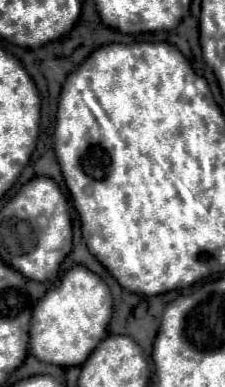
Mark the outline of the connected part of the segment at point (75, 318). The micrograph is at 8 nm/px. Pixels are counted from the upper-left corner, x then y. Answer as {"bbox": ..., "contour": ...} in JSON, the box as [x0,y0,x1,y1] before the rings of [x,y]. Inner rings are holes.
{"bbox":[30,266,112,366],"contour":[[[76,266],[72,268],[60,288],[46,292],[46,296],[34,306],[30,326],[30,352],[42,362],[56,366],[82,366],[98,342],[106,336],[106,328],[112,316],[112,294],[106,282],[94,272]]]}

